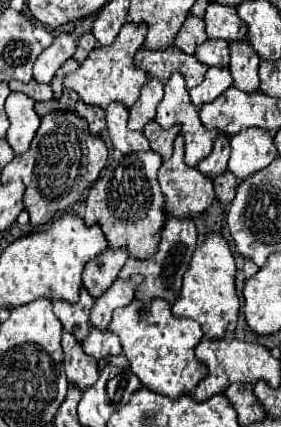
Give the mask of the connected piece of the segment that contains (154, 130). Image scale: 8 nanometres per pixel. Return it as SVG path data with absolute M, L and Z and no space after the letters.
M154 120L148 126L144 126L144 134L146 134L148 142L150 142L150 148L154 152L158 152L162 156L162 160L168 160L172 156L172 142L174 142L178 132L180 132L180 124L170 126L170 128L162 128Z

